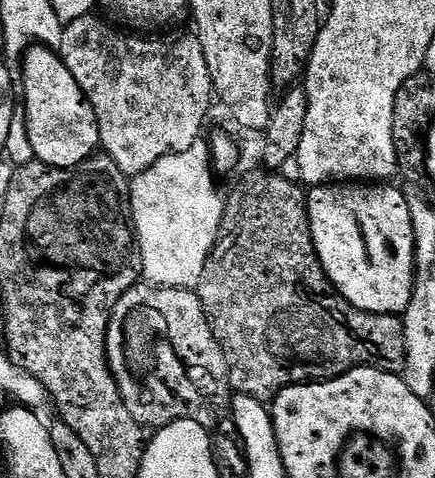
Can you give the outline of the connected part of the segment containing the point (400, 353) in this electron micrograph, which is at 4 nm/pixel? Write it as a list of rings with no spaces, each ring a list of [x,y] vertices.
[[[259,169],[247,175],[242,182],[234,189],[234,194],[229,195],[228,200],[225,202],[225,217],[222,220],[221,237],[218,243],[214,246],[213,253],[209,257],[209,261],[203,269],[203,277],[198,282],[196,292],[198,297],[202,300],[202,306],[206,312],[206,317],[210,320],[210,326],[214,329],[214,336],[222,342],[226,351],[226,360],[230,363],[230,384],[239,394],[247,397],[254,397],[263,403],[269,402],[275,397],[282,389],[287,389],[290,385],[305,385],[312,381],[330,381],[334,377],[344,375],[349,369],[361,369],[363,367],[373,367],[376,369],[383,369],[385,373],[401,374],[406,367],[406,343],[405,343],[405,327],[403,325],[403,318],[398,315],[387,315],[385,313],[365,313],[356,308],[355,305],[349,305],[341,295],[336,292],[332,282],[326,278],[326,272],[323,271],[322,265],[318,262],[318,252],[314,249],[314,240],[310,234],[310,220],[308,219],[308,211],[306,210],[306,194],[307,190],[303,188],[297,180],[283,176],[281,172],[269,171],[266,169]]]

